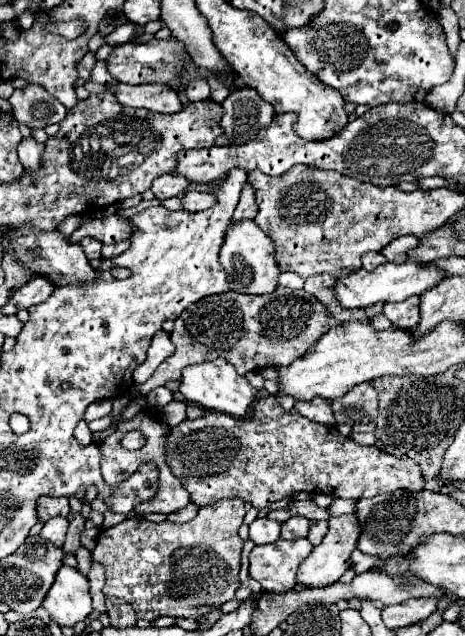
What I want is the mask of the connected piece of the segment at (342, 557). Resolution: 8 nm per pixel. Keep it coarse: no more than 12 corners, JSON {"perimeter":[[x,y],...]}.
{"perimeter":[[355,514],[329,518],[329,532],[297,572],[297,584],[337,582],[357,546]]}

